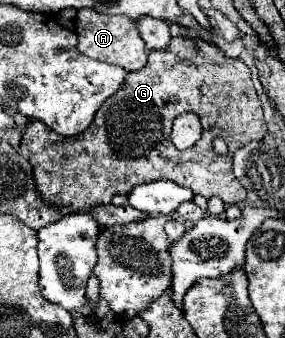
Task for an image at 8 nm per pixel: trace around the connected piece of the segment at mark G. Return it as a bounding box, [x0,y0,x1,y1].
[20,37,266,213]

